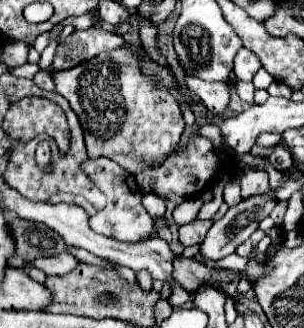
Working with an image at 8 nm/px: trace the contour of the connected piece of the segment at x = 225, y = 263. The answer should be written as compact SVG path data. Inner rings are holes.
M200 253L196 254L194 258L199 259L199 261L202 261L202 263L206 263L206 265L210 265L210 267L221 267L225 269L229 268L238 271L244 271L248 263L247 257L238 256L236 253L230 254L229 256L216 262L205 259Z

